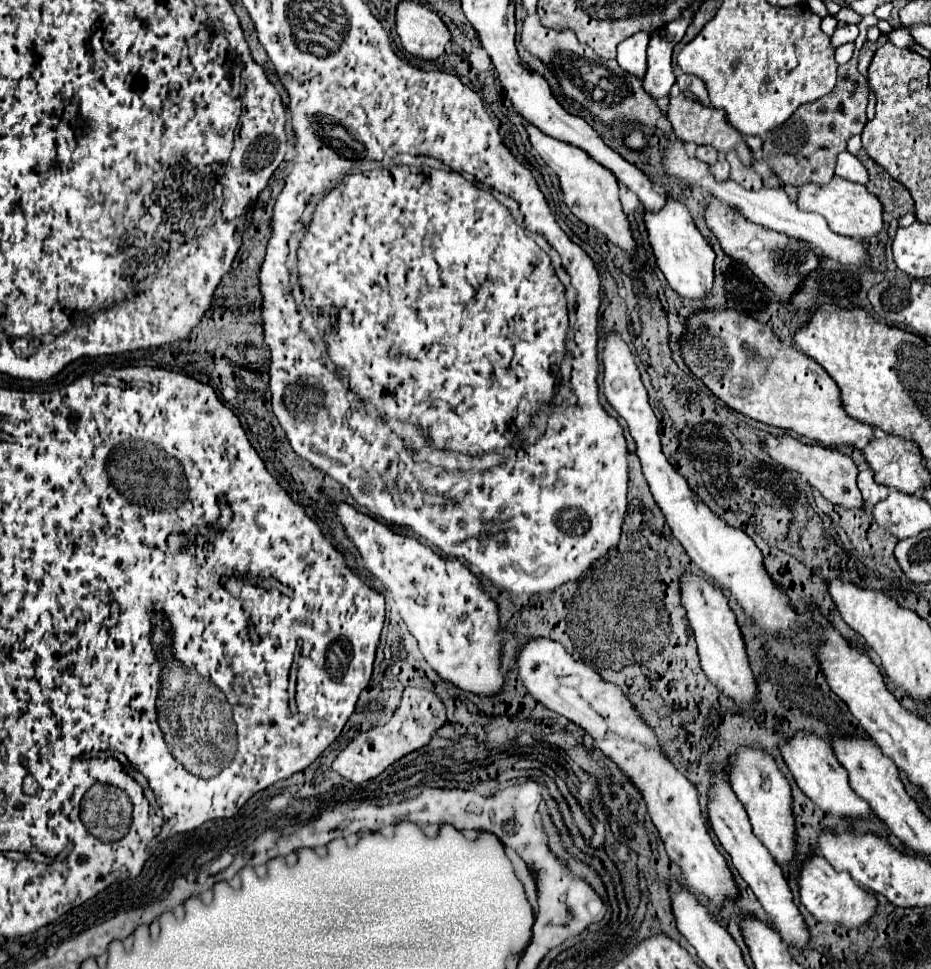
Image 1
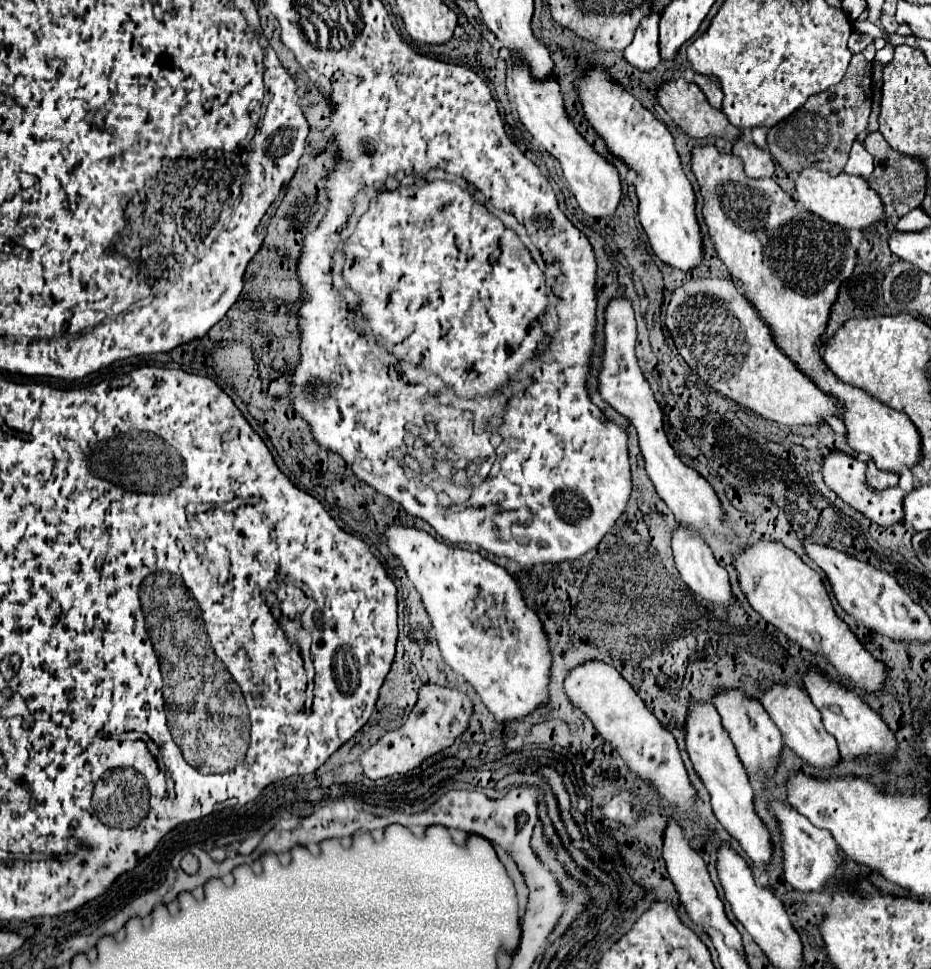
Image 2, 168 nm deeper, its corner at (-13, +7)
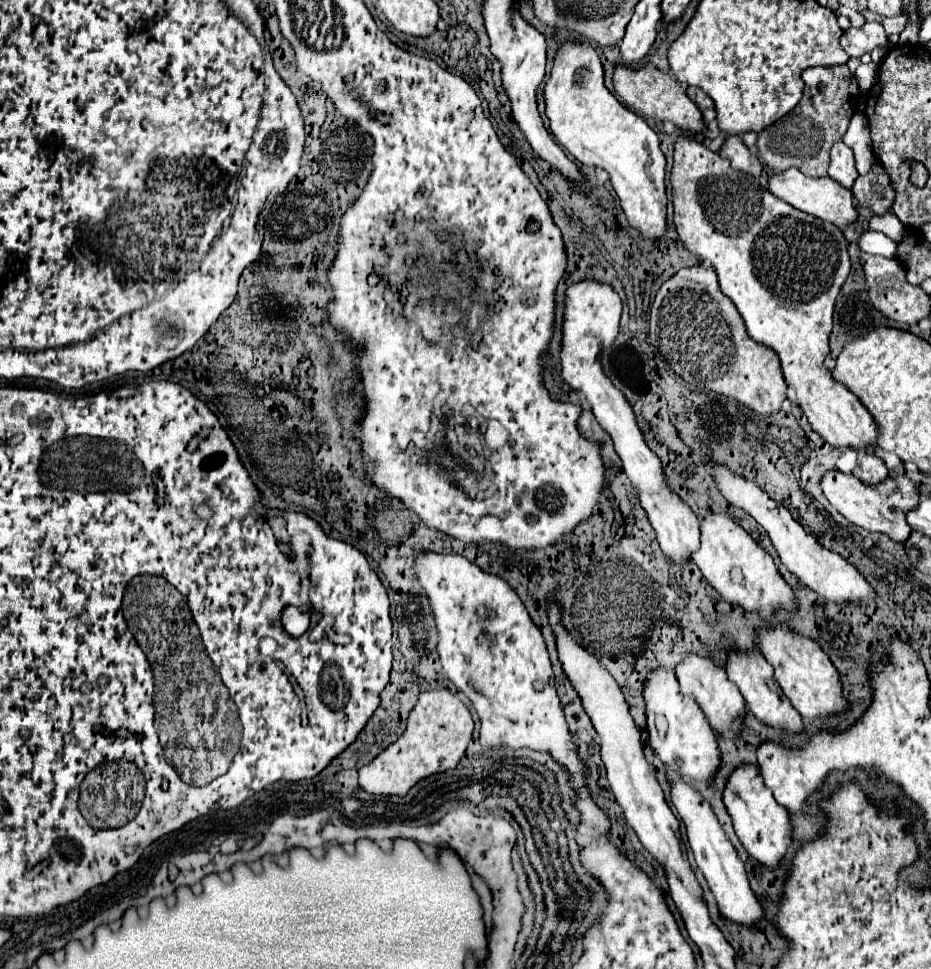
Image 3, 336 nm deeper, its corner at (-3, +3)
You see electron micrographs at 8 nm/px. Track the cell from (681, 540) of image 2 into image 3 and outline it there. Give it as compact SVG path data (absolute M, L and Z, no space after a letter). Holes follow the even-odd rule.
M639 493L641 505L649 515L649 521L657 533L657 541L661 545L661 551L665 553L665 557L675 563L675 565L685 565L691 561L691 555L697 551L699 545L699 519L695 517L695 513L675 495L671 493L669 497L653 497L647 493Z

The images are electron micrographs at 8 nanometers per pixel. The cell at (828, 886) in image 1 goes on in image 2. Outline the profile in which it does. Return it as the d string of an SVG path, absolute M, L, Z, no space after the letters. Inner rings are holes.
M769 801L767 803L769 813L779 823L779 835L781 835L781 849L783 849L783 875L791 883L793 889L799 891L821 891L821 887L835 877L837 869L841 869L841 857L839 847L831 833L815 827L807 817L797 813L791 805L785 805L783 801Z

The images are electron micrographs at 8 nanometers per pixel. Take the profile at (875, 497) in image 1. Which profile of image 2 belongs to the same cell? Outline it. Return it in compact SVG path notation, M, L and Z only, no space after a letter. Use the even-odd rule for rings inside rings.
M867 461L867 483L869 483L873 489L881 491L881 489L887 489L887 487L897 485L897 481L899 481L899 475L897 475L897 473L881 471L881 469L875 467L873 461Z

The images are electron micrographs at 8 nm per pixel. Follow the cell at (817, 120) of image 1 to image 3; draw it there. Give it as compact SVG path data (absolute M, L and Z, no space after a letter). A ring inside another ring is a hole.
M847 65L811 67L805 69L801 77L805 81L801 101L793 111L759 133L757 147L765 165L775 173L797 167L803 175L823 177L829 169L829 149L833 147L833 143L843 139L849 121L855 115L859 85Z

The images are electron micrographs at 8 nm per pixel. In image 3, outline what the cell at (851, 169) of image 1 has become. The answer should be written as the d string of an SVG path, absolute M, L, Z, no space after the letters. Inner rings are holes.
M843 141L835 143L833 149L831 149L829 177L835 179L837 183L841 183L847 189L851 189L851 185L859 177L859 173L855 169L855 155L853 155L853 151Z

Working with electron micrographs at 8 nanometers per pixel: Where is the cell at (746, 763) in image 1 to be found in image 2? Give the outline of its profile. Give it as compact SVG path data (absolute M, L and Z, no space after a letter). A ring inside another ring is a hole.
M717 689L713 693L713 705L721 715L723 729L729 733L733 745L737 747L739 759L747 769L753 789L759 789L761 783L769 783L767 775L775 773L775 767L779 765L783 737L781 737L777 725L771 721L771 717L763 709L763 705L759 701L747 697L741 689Z

